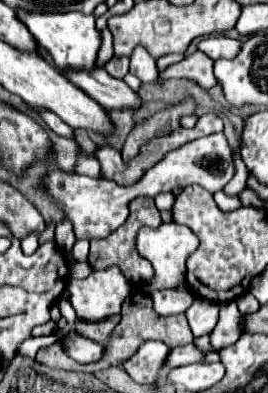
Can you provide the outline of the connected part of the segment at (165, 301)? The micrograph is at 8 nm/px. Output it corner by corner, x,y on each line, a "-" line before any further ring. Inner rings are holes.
152,290
152,308
158,316
170,316
186,312
186,308
194,302
194,296
188,290

